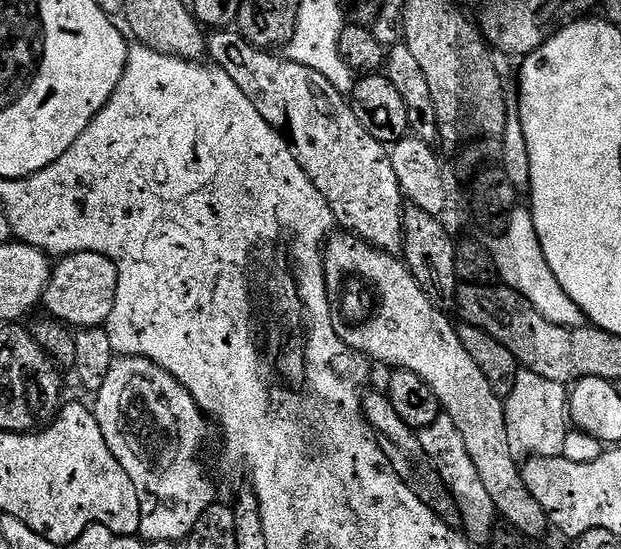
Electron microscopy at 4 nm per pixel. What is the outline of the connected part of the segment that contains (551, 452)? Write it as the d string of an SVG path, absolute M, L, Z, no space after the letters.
M526 370L519 371L513 394L505 398L505 422L509 430L509 450L517 458L562 456L569 431L568 385L549 382Z

